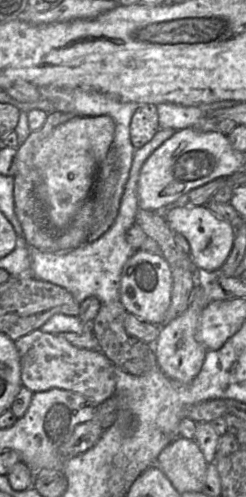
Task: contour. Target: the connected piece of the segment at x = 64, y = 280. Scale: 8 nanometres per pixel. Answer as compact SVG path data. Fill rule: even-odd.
M160 128L148 143L135 150L117 217L112 226L100 238L91 243L84 243L73 250L60 253L47 253L29 247L31 271L34 278L65 289L79 304L88 297L96 297L101 304L119 300L119 282L123 266L136 251L128 244L126 232L135 225L135 217L139 209L137 185L140 170L146 159L175 132L176 130L171 128Z

